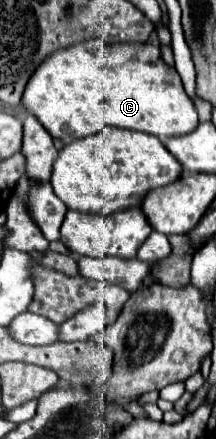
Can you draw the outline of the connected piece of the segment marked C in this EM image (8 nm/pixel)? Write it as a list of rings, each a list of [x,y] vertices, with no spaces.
[[[97,38],[55,52],[35,70],[21,102],[53,138],[63,142],[91,136],[105,126],[137,130],[157,138],[185,136],[199,126],[197,110],[183,88],[181,76],[163,62],[159,48],[151,44],[105,44]]]

